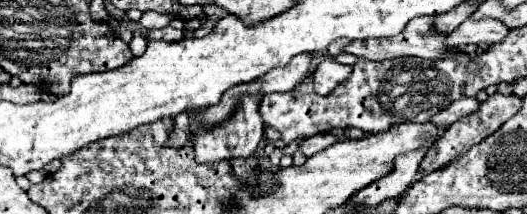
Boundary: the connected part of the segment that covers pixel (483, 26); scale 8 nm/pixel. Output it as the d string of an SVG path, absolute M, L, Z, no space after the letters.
M468 18L466 22L462 22L462 26L458 26L458 30L454 30L450 36L446 36L446 46L450 48L462 48L468 44L496 44L502 42L502 38L506 38L510 30L506 26L502 26L502 22L492 20L492 18L482 18L482 20L472 20Z

